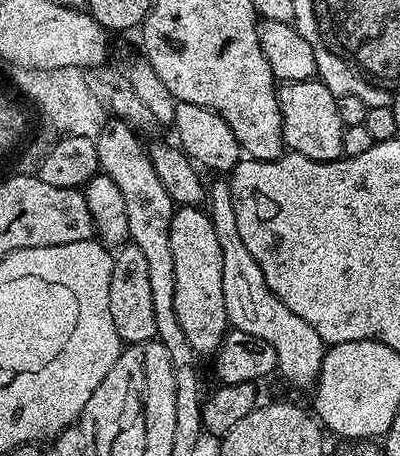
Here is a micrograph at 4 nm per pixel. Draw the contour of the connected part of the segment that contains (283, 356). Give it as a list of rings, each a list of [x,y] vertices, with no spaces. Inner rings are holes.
[[[222,177],[215,179],[218,180],[208,187],[208,214],[216,229],[216,241],[220,241],[220,257],[224,265],[224,309],[229,326],[252,337],[260,337],[260,341],[268,341],[268,345],[276,349],[277,374],[283,375],[294,387],[313,388],[318,382],[327,344],[322,342],[320,333],[304,321],[304,317],[296,317],[296,313],[292,313],[292,309],[288,309],[272,289],[268,289],[268,281],[264,281],[264,273],[256,257],[248,253],[248,245],[244,245],[244,237],[240,237],[229,182]]]

